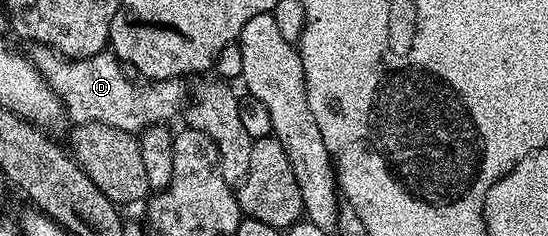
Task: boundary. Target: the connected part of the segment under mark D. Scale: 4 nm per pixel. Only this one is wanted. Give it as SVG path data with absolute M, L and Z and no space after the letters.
M36 46L31 49L30 59L42 74L42 78L58 94L62 102L67 119L73 125L78 124L101 124L102 126L114 126L123 132L139 134L152 124L163 124L171 121L171 116L176 116L185 107L184 99L188 92L184 89L185 81L177 78L175 80L153 80L151 82L139 82L135 84L127 76L125 65L112 55L111 51L105 50L94 54L85 60L69 60L60 52L55 52L53 48Z

